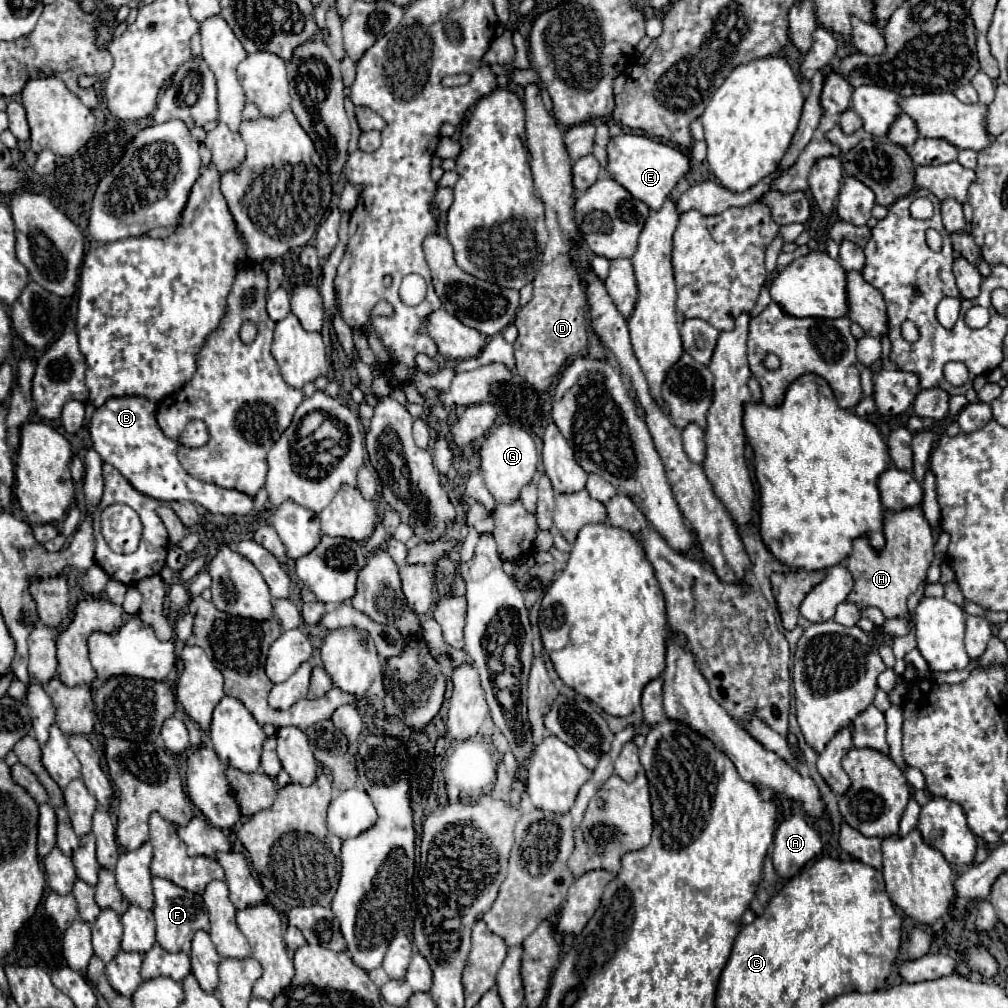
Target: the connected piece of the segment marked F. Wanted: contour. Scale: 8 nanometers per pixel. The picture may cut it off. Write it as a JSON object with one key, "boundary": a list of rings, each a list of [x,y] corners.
{"boundary":[[[153,878],[153,892],[155,892],[155,920],[157,920],[157,944],[167,952],[185,952],[191,950],[191,938],[195,930],[209,930],[207,910],[203,910],[203,898],[195,892],[187,892],[173,882],[163,878]]]}

